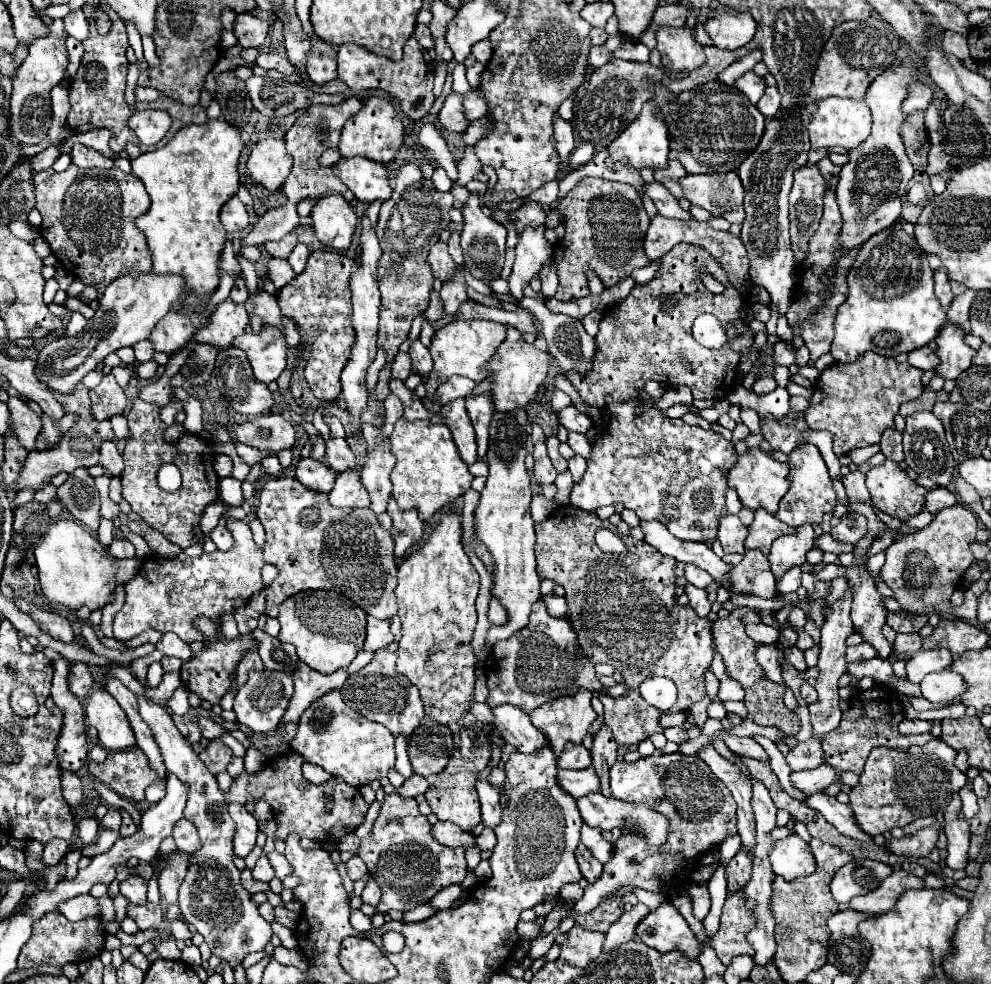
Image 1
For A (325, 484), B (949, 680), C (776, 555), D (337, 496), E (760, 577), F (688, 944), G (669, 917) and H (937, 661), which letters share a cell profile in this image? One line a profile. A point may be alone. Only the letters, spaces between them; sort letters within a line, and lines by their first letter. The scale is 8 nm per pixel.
A
B
C
D
E
F G
H

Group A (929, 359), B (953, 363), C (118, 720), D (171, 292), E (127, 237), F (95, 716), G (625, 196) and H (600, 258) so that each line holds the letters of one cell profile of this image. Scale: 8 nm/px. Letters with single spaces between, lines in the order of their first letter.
A
B
C F
D
E
G H

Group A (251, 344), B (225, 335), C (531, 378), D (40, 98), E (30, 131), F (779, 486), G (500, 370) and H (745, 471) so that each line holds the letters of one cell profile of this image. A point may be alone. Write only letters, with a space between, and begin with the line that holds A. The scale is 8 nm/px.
A
B
C G
D E
F H

